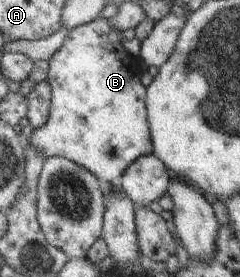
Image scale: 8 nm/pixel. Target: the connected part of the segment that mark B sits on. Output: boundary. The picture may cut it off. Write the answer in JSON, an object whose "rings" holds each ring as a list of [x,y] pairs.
{"rings":[[[102,17],[89,24],[84,24],[83,26],[68,31],[68,37],[64,40],[63,46],[48,61],[49,74],[46,81],[50,86],[52,99],[50,100],[50,111],[47,122],[42,127],[35,128],[28,140],[30,147],[40,155],[46,158],[54,156],[65,157],[81,165],[84,169],[87,169],[98,180],[103,180],[104,182],[108,182],[111,186],[117,187],[121,185],[121,177],[123,177],[123,173],[133,161],[136,161],[139,157],[152,155],[154,153],[151,131],[147,121],[146,87],[144,87],[140,81],[139,73],[141,73],[141,71],[139,71],[139,67],[133,63],[135,59],[133,59],[132,55],[124,50],[122,46],[123,40],[124,38],[121,33],[117,33],[108,23],[108,20]]]}

